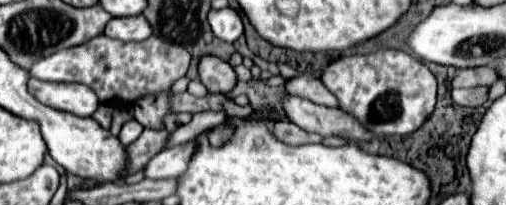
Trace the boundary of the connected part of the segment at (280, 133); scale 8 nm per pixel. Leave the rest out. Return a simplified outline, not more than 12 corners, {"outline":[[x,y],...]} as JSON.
{"outline":[[283,120],[275,122],[273,136],[289,146],[315,144],[319,134],[303,132]]}

